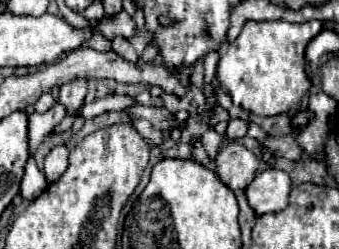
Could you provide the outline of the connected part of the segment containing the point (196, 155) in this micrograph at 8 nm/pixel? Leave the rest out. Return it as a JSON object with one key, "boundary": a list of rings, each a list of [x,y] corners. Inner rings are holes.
{"boundary":[[[194,139],[191,142],[193,149],[192,149],[192,155],[193,158],[200,162],[201,164],[203,164],[205,167],[207,167],[208,169],[215,171],[216,170],[216,164],[215,164],[215,160],[211,159],[206,150],[204,149],[201,141]]]}

